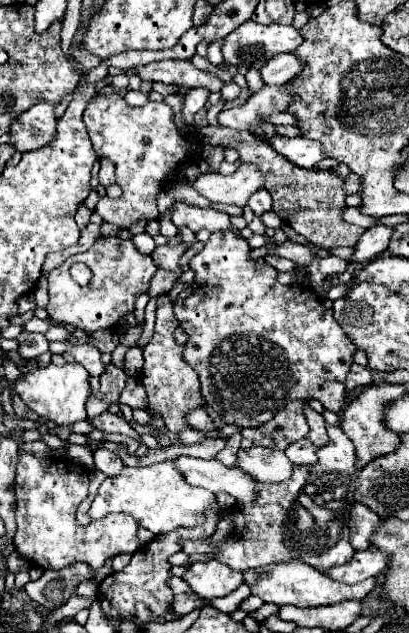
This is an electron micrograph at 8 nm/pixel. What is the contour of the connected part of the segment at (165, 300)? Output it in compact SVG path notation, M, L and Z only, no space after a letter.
M159 296L155 336L143 350L145 364L143 364L143 372L141 372L141 384L147 392L149 406L163 416L165 424L171 432L179 432L179 430L187 428L185 412L191 412L199 406L205 406L205 400L199 390L199 376L197 376L197 372L193 372L193 368L189 368L189 364L185 364L185 360L183 360L185 348L175 344L175 340L173 340L173 328L177 328L177 324L179 322L173 314L169 296Z

